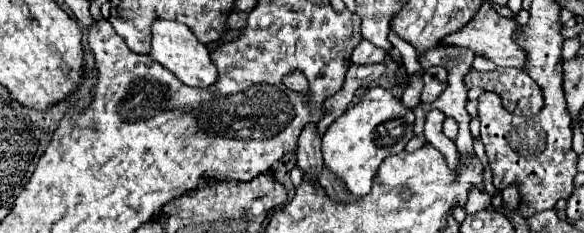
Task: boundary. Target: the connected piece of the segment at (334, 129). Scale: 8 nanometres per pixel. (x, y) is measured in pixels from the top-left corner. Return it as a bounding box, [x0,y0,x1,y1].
[322,86,414,196]

